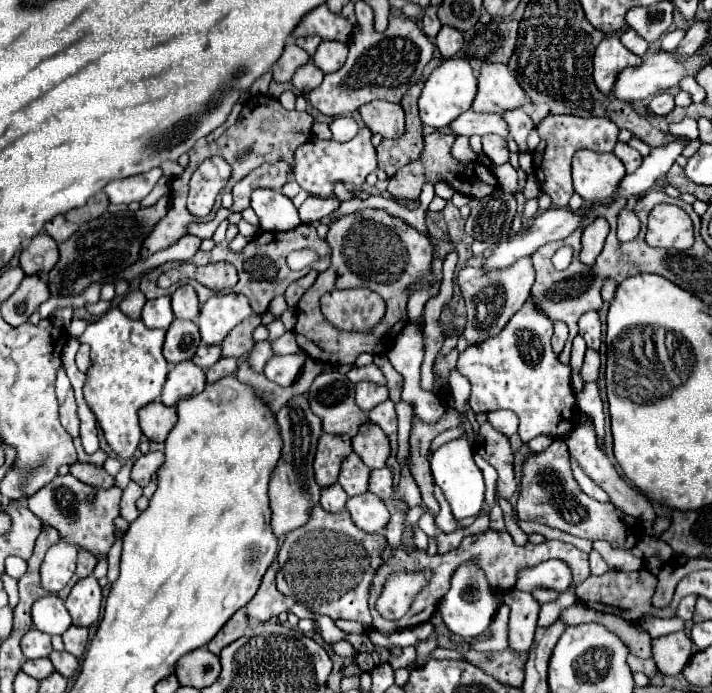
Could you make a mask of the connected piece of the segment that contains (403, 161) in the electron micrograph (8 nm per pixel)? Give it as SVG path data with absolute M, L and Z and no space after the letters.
M424 83L414 85L408 89L408 93L402 97L402 109L406 113L406 133L400 139L384 139L376 151L378 151L378 167L386 171L388 177L394 177L398 169L404 165L418 161L420 151L424 151L422 141L422 121L418 117L418 97Z

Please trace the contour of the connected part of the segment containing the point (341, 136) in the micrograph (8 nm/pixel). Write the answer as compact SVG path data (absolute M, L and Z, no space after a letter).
M336 117L330 123L330 131L332 131L332 139L348 141L358 133L358 123L352 117Z

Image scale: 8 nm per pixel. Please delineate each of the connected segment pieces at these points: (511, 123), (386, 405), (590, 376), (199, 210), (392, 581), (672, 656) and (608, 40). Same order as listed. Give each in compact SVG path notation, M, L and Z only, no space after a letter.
M508 109L508 113L502 113L502 117L510 129L510 137L518 143L518 149L526 151L526 137L534 129L528 113L524 109Z
M386 399L384 403L380 403L372 411L368 411L368 419L372 423L380 425L386 435L396 433L396 411L394 411L394 403L390 399Z
M586 349L584 365L582 365L582 379L584 381L596 381L598 379L598 369L600 369L600 353L594 349Z
M210 157L194 171L190 179L188 211L196 217L206 217L214 205L216 195L230 177L230 165L220 157Z
M392 573L376 601L376 611L386 619L404 617L424 585L428 585L428 573Z
M684 631L670 633L652 641L652 653L662 675L680 675L692 657L692 641Z
M608 35L600 41L594 53L594 81L602 93L610 93L618 73L628 65L640 65L642 57L628 53L616 35Z

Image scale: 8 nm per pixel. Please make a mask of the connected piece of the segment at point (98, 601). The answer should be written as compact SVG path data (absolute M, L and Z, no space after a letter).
M90 575L86 579L80 579L72 587L72 591L64 603L66 603L66 609L68 609L74 625L80 625L80 627L92 625L98 619L100 605L102 605L102 589L100 589L96 577Z

